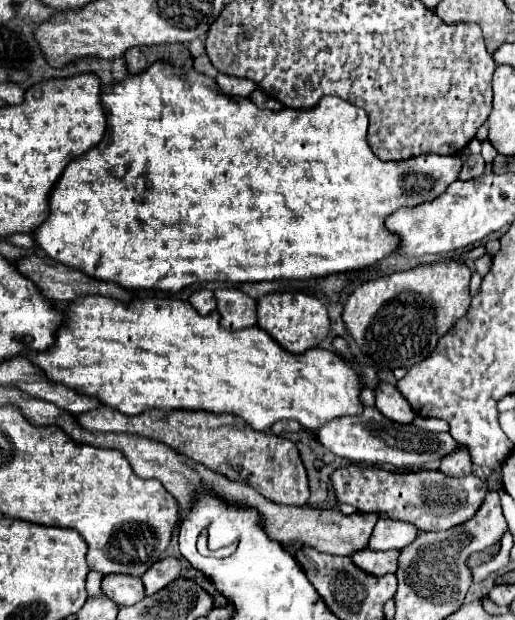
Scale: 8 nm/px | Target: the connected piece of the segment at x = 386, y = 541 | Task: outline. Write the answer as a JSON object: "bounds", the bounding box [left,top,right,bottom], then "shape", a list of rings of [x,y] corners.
{"bounds":[366,518,418,550],"shape":[[[378,518],[374,532],[366,544],[368,550],[392,550],[392,548],[404,548],[416,538],[418,530],[412,524],[406,524],[402,520],[382,520]]]}

